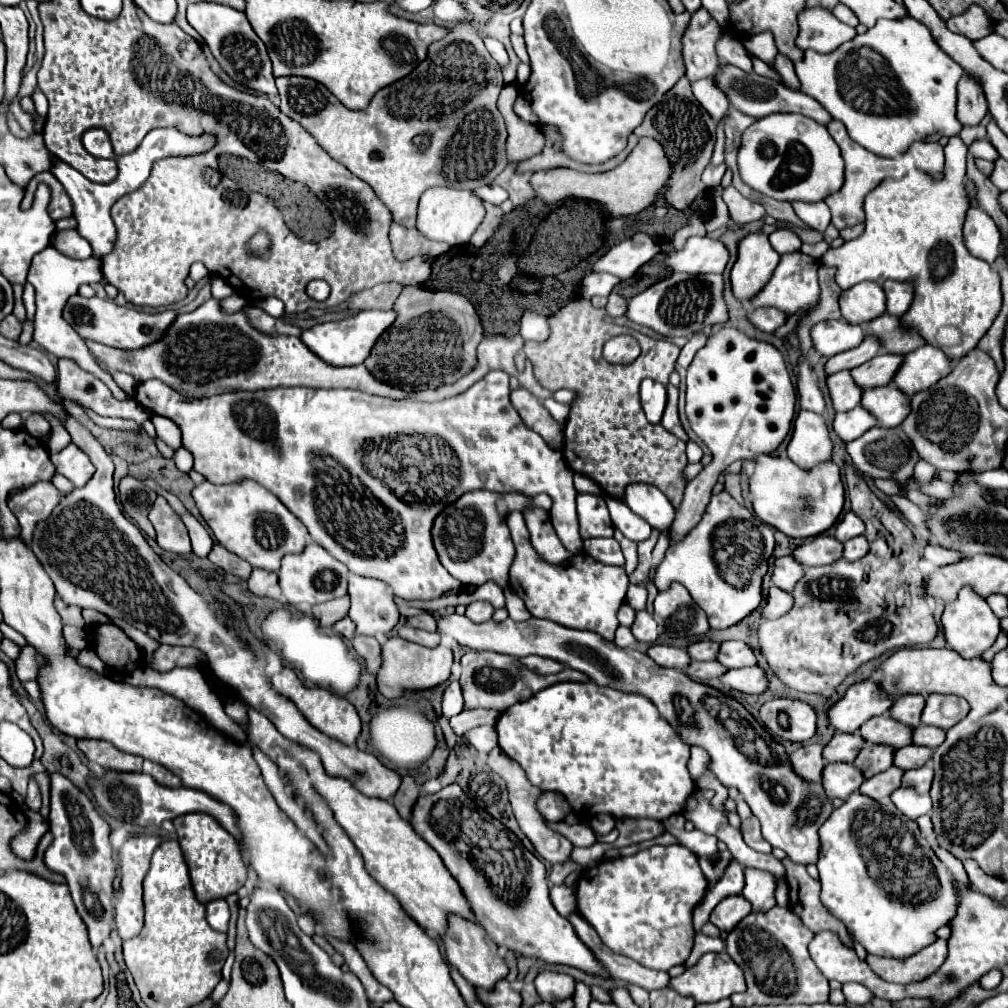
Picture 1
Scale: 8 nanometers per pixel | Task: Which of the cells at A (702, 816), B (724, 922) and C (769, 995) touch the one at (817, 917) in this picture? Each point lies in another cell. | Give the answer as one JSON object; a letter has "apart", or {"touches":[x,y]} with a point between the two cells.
{"A":{"touches":[784,868]},"B":"apart","C":{"touches":[801,921]}}

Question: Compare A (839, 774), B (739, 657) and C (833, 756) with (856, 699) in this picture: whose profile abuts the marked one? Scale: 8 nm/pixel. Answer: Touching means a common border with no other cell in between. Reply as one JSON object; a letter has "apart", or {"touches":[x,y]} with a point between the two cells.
{"A":"apart","B":"apart","C":{"touches":[846,732]}}

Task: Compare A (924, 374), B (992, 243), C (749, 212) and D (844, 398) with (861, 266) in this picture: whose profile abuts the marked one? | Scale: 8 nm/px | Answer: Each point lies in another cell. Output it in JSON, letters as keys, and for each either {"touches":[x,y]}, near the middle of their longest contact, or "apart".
{"A":{"touches":[941,350]},"B":{"touches":[967,247]},"C":"apart","D":"apart"}

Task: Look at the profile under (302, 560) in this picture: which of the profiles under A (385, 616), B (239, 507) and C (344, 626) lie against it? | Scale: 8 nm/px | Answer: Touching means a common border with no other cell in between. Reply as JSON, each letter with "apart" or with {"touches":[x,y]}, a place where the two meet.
{"A":{"touches":[347,584]},"B":{"touches":[291,553]},"C":"apart"}

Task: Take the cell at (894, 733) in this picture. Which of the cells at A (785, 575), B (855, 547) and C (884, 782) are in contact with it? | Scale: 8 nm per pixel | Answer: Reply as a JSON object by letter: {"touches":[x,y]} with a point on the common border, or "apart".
{"A":"apart","B":"apart","C":"apart"}

